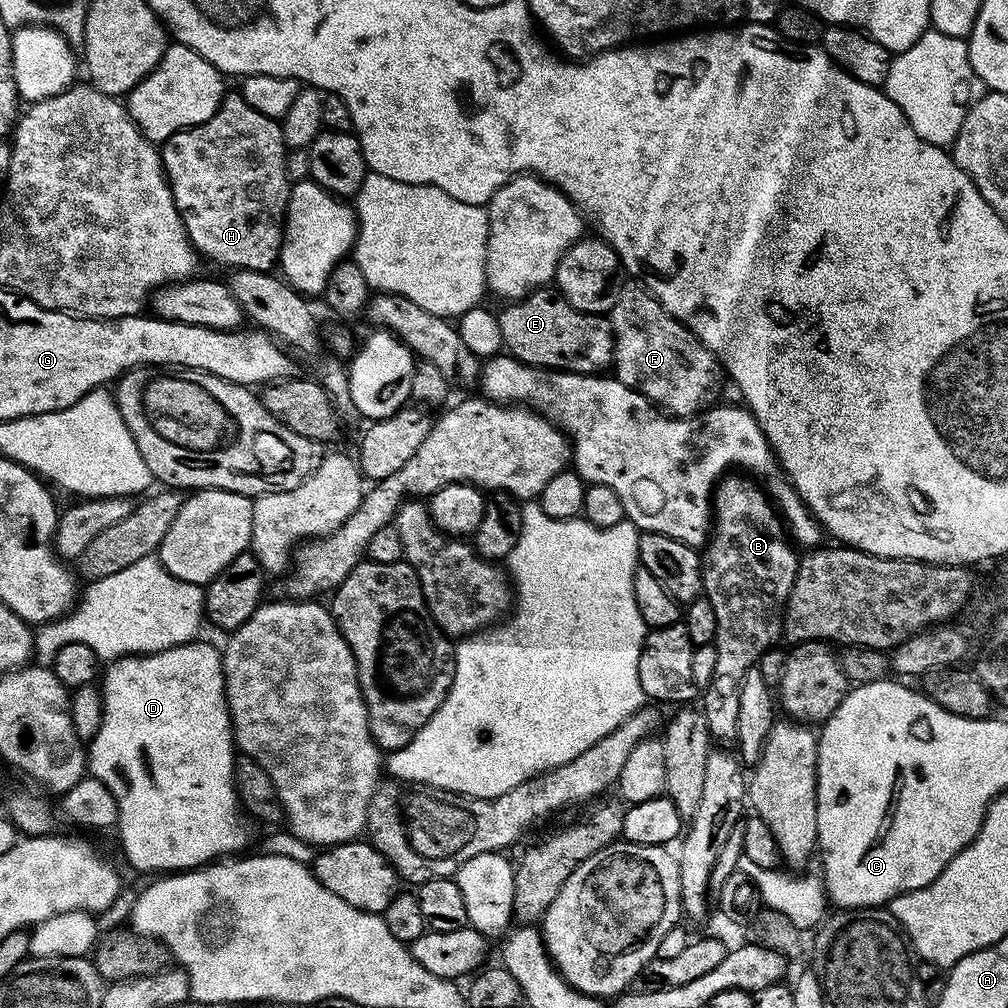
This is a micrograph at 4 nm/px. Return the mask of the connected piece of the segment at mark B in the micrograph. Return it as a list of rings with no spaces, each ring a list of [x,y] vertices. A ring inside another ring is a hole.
[[[725,475],[713,491],[710,503],[714,531],[702,552],[703,595],[710,602],[710,606],[714,606],[714,614],[718,617],[718,630],[714,641],[718,659],[714,666],[714,678],[710,678],[710,682],[702,690],[702,711],[708,723],[709,737],[713,741],[728,742],[735,741],[738,734],[740,681],[746,678],[751,668],[759,665],[760,655],[779,641],[776,639],[781,639],[784,630],[784,607],[788,604],[790,590],[794,586],[798,563],[798,552],[786,535],[785,521],[778,515],[777,509],[776,512],[772,509],[773,501],[766,495],[765,489],[756,488],[757,481],[747,475],[732,475]]]

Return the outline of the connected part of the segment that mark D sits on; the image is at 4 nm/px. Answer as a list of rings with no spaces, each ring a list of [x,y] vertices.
[[[179,644],[161,652],[147,654],[125,654],[113,660],[103,669],[102,691],[104,694],[104,713],[102,726],[98,734],[86,748],[86,768],[91,779],[102,782],[114,794],[118,814],[115,831],[120,831],[120,848],[124,856],[140,872],[156,872],[152,874],[175,874],[187,872],[193,868],[219,861],[245,851],[248,844],[248,828],[244,825],[245,817],[236,813],[238,797],[234,779],[234,737],[232,735],[232,715],[228,713],[228,699],[224,693],[224,657],[221,649],[212,644]]]

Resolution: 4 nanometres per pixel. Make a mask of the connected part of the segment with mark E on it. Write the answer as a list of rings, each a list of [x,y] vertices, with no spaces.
[[[545,286],[537,288],[521,300],[513,300],[503,305],[504,309],[496,312],[498,318],[498,330],[502,330],[503,351],[523,364],[532,368],[542,368],[553,372],[580,372],[583,376],[603,373],[613,367],[612,355],[614,346],[614,334],[612,322],[607,315],[599,312],[583,312],[570,302],[558,290]]]

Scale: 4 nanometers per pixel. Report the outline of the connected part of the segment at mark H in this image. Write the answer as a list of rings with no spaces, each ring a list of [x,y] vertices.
[[[239,94],[225,95],[214,118],[182,130],[159,149],[164,176],[193,249],[227,270],[272,272],[284,242],[284,217],[288,215],[290,183],[286,178],[286,145],[280,120],[258,114]]]

